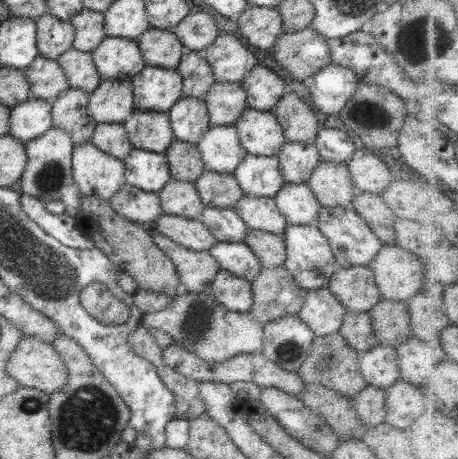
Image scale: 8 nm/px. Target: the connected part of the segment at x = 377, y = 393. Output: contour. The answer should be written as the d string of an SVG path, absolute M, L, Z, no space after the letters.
M366 386L362 391L351 397L351 404L355 412L367 426L374 427L375 424L383 422L383 404L385 404L384 389Z

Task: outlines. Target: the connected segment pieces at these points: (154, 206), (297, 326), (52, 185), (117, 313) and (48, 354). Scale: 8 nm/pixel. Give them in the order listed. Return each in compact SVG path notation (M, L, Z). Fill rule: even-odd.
M123 183L117 189L117 192L111 195L110 208L115 213L121 214L123 218L130 220L132 223L140 224L143 226L151 227L156 218L163 214L162 208L160 207L160 200L156 193L148 193L144 190L138 189L129 183Z
M296 314L263 325L262 356L279 369L297 371L310 360L314 334Z
M53 126L41 136L24 143L27 162L15 187L18 192L29 194L42 203L59 200L64 206L64 212L75 218L83 195L79 192L71 176L71 158L74 145L69 133Z
M89 282L78 294L78 302L93 319L105 325L127 322L130 310L107 291L101 282Z
M22 336L7 359L5 372L21 387L40 390L46 395L66 383L68 370L50 343Z

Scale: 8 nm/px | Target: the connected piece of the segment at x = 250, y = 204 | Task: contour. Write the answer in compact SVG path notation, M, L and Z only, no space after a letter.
M243 194L235 203L234 211L249 229L262 230L285 238L286 220L279 214L274 197L255 197Z

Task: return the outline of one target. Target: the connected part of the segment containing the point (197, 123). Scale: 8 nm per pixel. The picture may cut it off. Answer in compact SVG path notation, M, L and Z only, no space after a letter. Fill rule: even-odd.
M183 96L174 102L167 117L173 136L183 142L196 143L210 126L203 98Z

